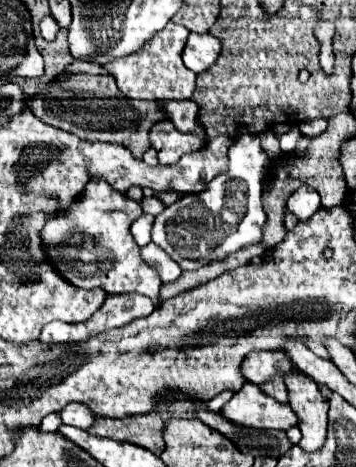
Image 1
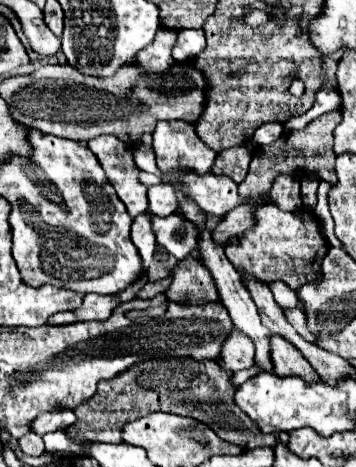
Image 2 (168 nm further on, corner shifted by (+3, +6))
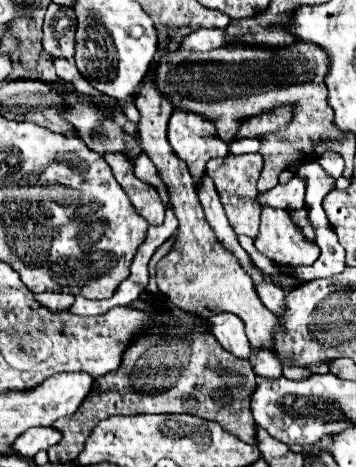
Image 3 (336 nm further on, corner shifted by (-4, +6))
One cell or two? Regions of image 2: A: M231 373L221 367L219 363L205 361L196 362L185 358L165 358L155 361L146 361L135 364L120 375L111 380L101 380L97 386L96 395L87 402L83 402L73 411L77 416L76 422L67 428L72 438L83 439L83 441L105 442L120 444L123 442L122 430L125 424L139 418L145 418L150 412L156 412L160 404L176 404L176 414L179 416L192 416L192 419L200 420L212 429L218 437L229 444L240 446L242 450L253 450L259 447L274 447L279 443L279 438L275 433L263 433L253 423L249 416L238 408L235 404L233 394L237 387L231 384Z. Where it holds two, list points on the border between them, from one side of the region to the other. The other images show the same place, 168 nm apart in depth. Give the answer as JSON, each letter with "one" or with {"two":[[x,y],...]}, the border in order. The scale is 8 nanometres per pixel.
{"A":"one"}

